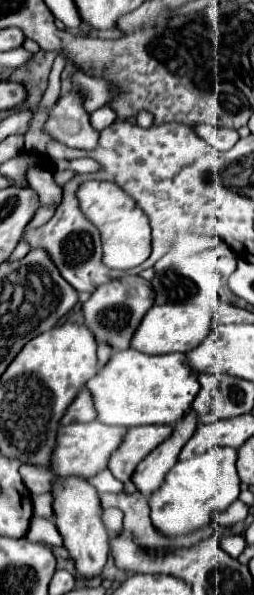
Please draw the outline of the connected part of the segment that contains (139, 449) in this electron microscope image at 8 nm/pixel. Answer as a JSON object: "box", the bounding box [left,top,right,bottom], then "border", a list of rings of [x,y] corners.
{"box":[108,426,172,482],"border":[[[140,426],[140,428],[128,428],[128,436],[124,444],[116,450],[116,456],[112,456],[108,470],[120,480],[128,482],[136,470],[136,466],[164,440],[172,436],[172,426]]]}

